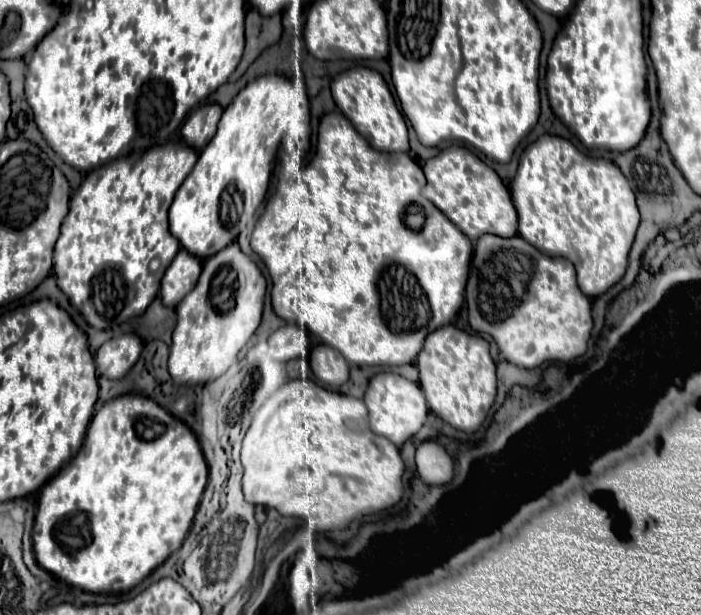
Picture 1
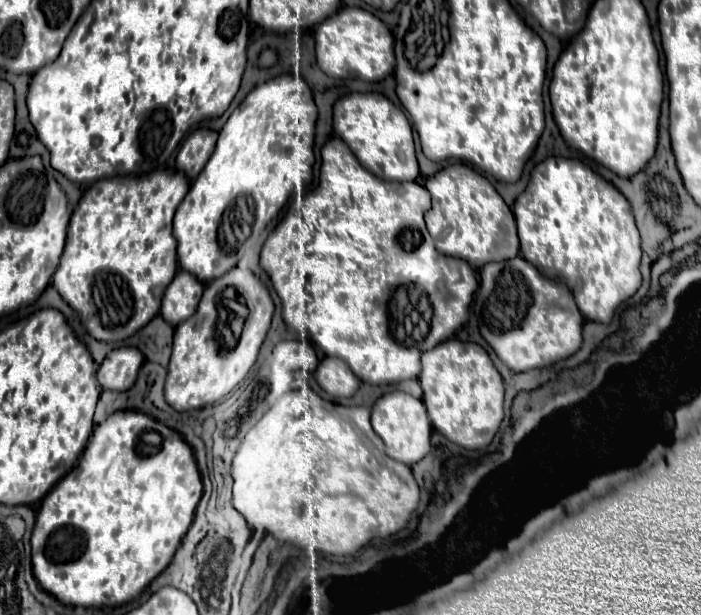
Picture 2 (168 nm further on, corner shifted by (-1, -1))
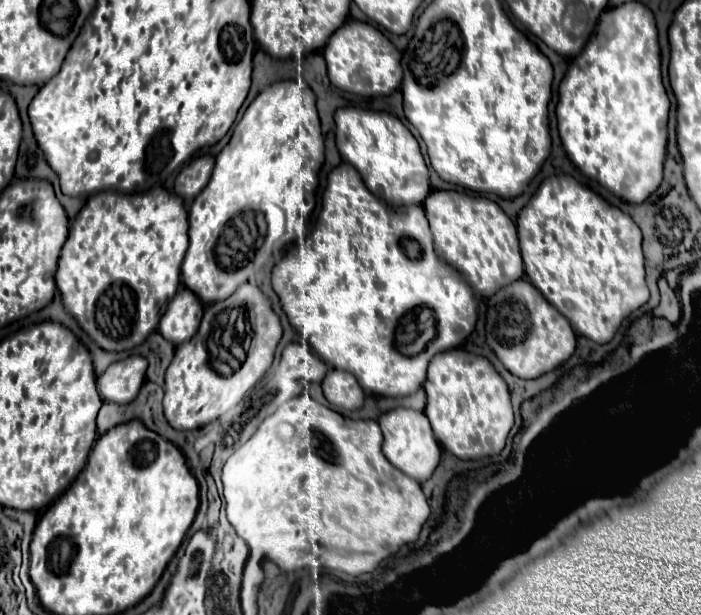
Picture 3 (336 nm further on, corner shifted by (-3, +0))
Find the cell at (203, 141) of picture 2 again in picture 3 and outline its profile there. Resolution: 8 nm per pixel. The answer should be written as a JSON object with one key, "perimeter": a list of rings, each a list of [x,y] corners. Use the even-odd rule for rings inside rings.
{"perimeter":[[[210,154],[190,160],[178,172],[178,176],[174,180],[174,192],[178,196],[182,196],[184,200],[192,200],[208,184],[212,168],[214,168],[214,156],[210,156]]]}

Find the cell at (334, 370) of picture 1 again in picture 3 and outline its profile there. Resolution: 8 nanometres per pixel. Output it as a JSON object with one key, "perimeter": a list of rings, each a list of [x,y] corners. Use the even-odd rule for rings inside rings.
{"perimeter":[[[328,370],[322,380],[322,390],[326,400],[334,406],[356,410],[364,402],[362,386],[356,382],[356,378],[352,378],[352,374],[344,370]]]}

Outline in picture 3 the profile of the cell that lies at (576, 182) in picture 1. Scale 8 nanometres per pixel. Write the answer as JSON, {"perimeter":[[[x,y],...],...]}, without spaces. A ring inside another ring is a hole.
{"perimeter":[[[568,174],[548,176],[532,194],[528,204],[520,210],[516,226],[526,278],[548,298],[552,306],[556,306],[570,320],[578,334],[598,344],[606,344],[612,340],[622,320],[650,298],[648,286],[644,282],[640,228],[630,214],[606,202],[600,194],[580,184],[576,178]]]}

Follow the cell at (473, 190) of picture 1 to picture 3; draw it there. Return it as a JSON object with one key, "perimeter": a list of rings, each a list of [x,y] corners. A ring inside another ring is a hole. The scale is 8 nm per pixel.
{"perimeter":[[[432,190],[424,200],[424,210],[434,236],[436,252],[464,274],[474,292],[492,296],[500,286],[522,278],[524,266],[516,226],[496,202],[460,190]]]}

